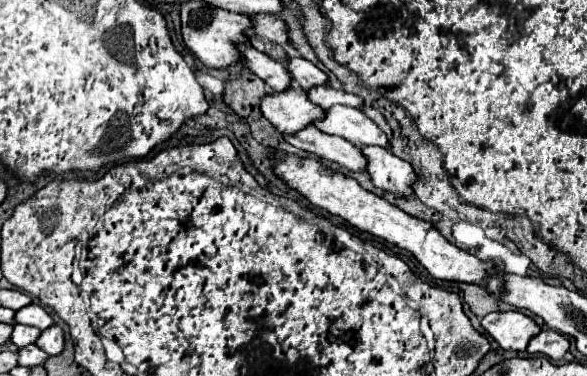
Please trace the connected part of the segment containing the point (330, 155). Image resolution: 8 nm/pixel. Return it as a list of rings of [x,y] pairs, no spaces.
[[[306,126],[296,134],[284,136],[284,140],[300,150],[306,150],[320,160],[332,160],[352,172],[364,172],[366,160],[362,160],[362,152],[348,140],[340,136],[330,136],[320,132],[316,126]]]

